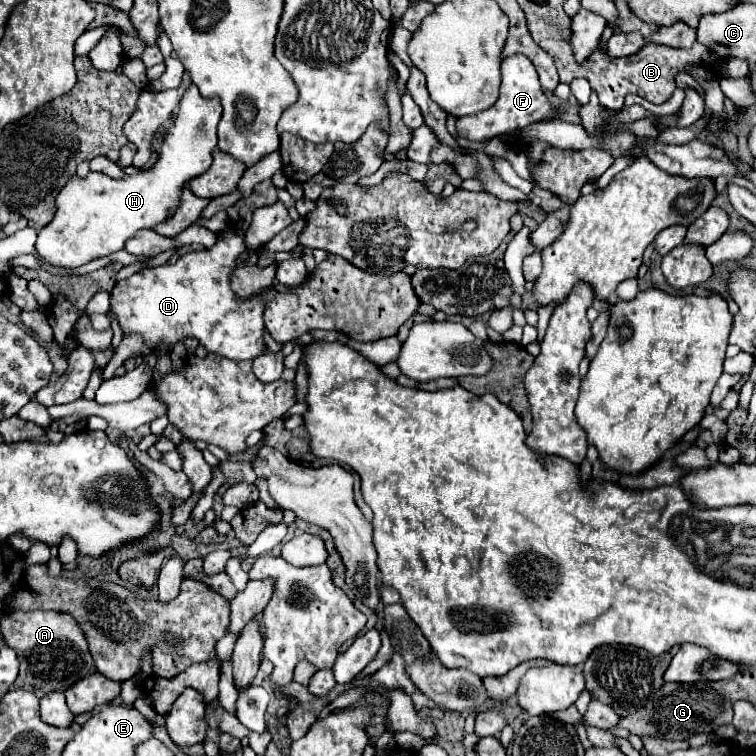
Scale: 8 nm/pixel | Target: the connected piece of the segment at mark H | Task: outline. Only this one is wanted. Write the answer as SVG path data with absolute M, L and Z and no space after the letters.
M190 87L182 101L174 127L162 145L160 159L152 169L128 175L126 179L110 179L104 173L90 173L86 179L78 175L58 195L58 211L54 219L38 231L36 251L54 267L80 267L92 259L120 251L128 239L140 229L152 229L166 219L178 205L184 183L204 173L212 163L212 151L216 149L216 127L222 107L218 99L204 99L198 87Z

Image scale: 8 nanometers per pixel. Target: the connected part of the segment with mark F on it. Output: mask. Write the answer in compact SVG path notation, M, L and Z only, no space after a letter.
M512 55L510 59L502 61L502 85L500 85L498 101L482 113L460 117L456 121L456 131L458 131L458 137L466 139L466 141L488 141L492 137L520 131L534 121L550 119L550 111L552 111L552 107L546 101L544 91L540 89L540 79L538 79L536 67L524 55Z

